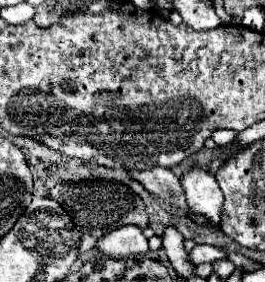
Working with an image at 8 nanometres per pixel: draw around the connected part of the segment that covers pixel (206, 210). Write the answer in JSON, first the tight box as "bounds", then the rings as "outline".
{"bounds":[182,168,224,228],"outline":[[[194,168],[182,178],[182,188],[186,192],[186,204],[190,212],[204,216],[212,226],[220,228],[224,194],[216,178],[204,170]]]}

